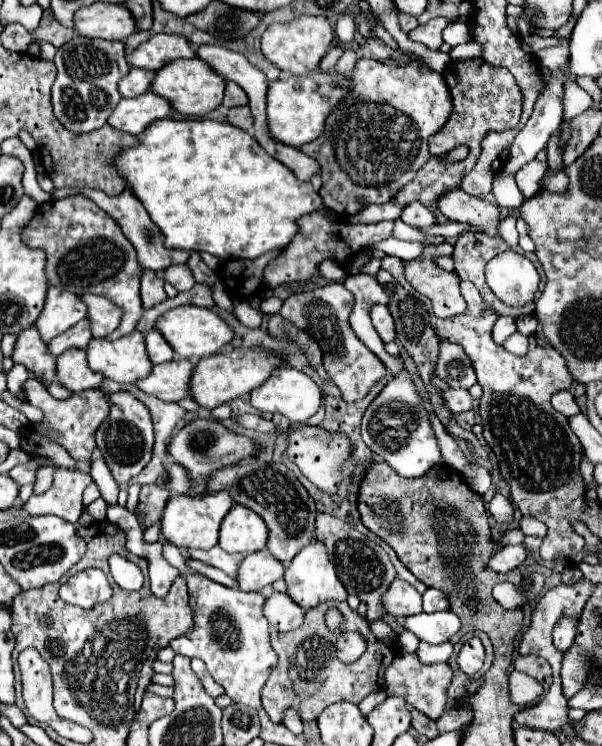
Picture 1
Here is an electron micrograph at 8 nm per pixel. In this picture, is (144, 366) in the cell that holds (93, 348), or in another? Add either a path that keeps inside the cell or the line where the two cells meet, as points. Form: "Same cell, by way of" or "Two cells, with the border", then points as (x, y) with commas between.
Same cell, by way of (119, 359)

